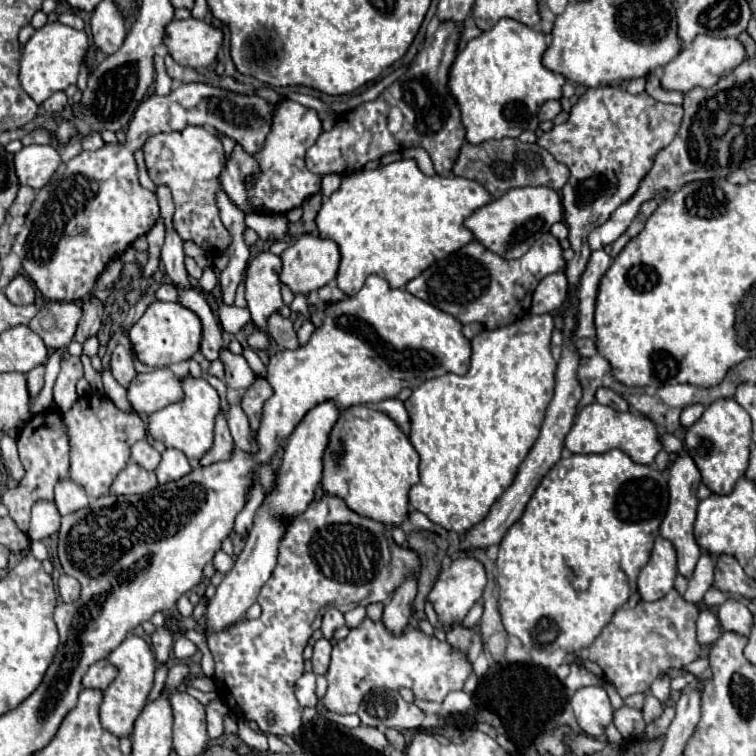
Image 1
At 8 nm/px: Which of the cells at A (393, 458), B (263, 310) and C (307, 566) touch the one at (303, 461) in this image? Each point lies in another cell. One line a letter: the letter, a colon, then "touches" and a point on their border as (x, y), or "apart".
A: touches (327, 444)
B: apart
C: touches (278, 545)

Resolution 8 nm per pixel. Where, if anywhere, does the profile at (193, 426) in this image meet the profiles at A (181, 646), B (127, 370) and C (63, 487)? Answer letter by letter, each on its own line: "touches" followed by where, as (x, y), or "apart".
A: apart
B: apart
C: apart

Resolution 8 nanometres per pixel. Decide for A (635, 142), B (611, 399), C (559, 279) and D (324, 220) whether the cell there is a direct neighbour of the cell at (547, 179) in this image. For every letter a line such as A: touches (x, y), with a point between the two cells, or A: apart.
A: touches (556, 160)
B: apart
C: apart
D: touches (476, 182)

